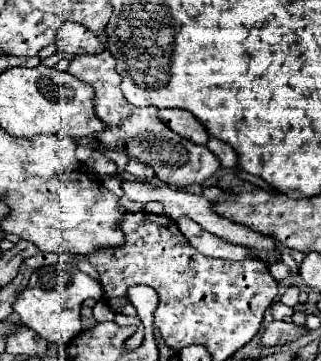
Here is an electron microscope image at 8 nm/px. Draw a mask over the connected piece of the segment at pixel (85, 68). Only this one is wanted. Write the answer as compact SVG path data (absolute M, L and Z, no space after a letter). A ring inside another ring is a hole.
M109 51L97 55L77 55L69 65L69 73L93 85L95 89L95 113L107 123L107 129L99 133L97 139L111 149L121 149L129 157L137 157L139 161L151 165L155 169L155 175L163 183L181 187L203 183L221 167L217 155L205 145L189 143L189 139L181 139L177 133L169 131L169 127L159 121L155 107L133 107L131 103L127 103L123 91L119 89L121 75L115 71L115 59L109 55Z

